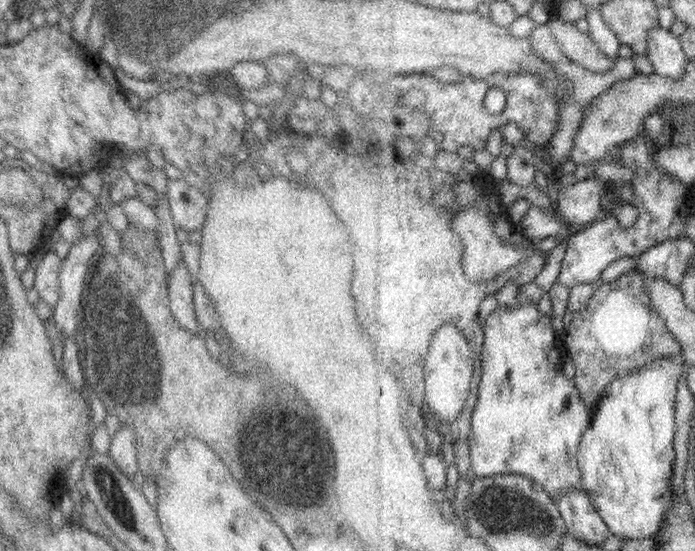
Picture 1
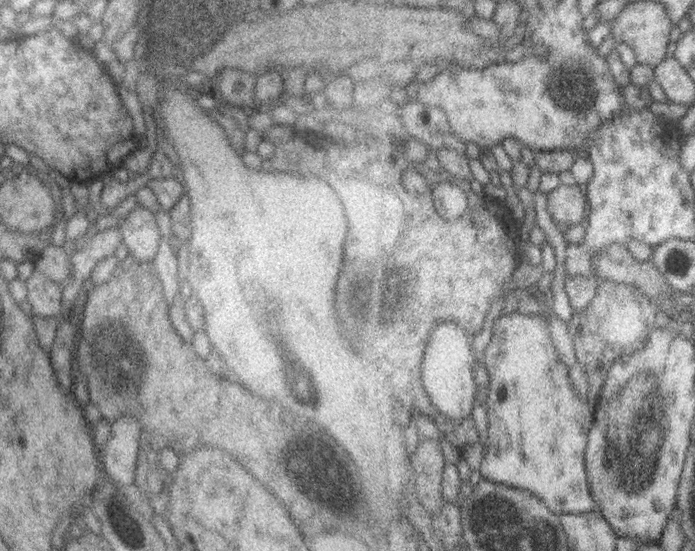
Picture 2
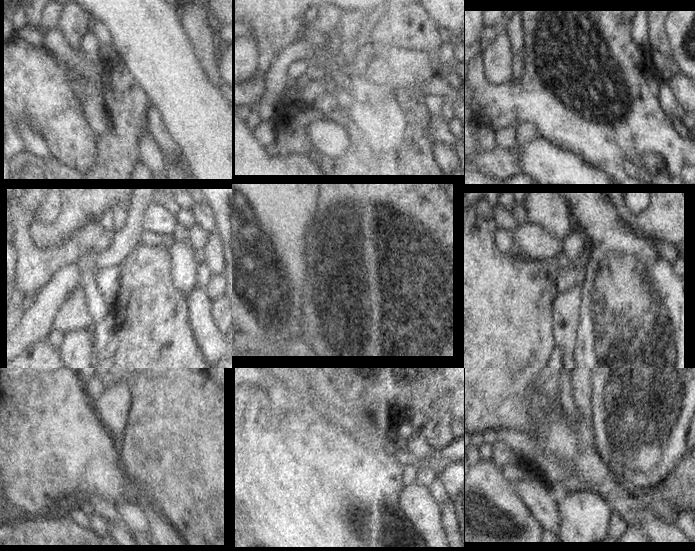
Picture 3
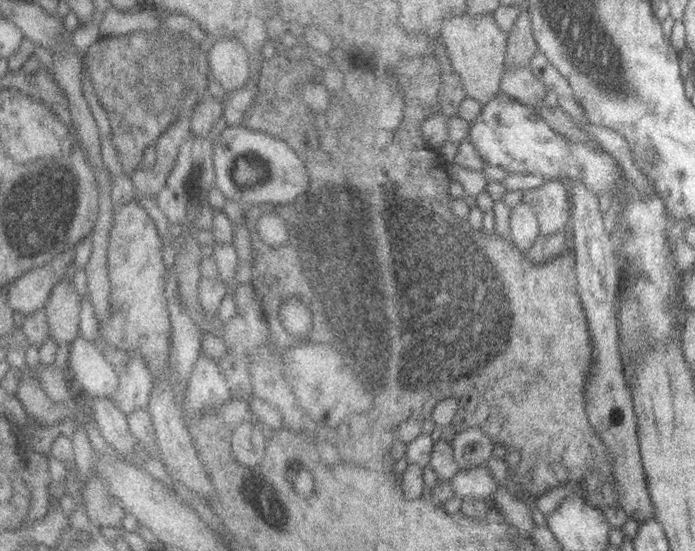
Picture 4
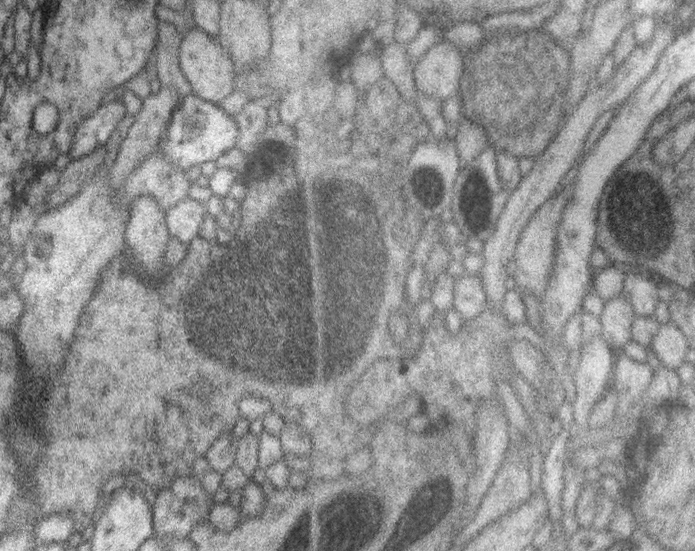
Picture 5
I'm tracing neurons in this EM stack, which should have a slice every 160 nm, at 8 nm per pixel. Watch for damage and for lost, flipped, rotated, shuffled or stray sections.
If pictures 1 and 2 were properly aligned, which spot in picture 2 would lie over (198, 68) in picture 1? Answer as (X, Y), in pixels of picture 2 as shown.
(204, 83)

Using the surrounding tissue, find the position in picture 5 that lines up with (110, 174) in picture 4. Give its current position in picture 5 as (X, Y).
(567, 187)

